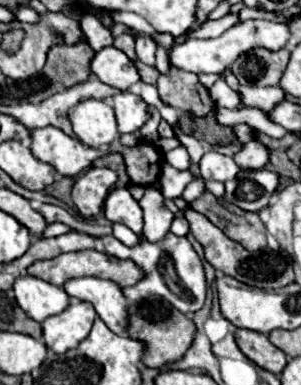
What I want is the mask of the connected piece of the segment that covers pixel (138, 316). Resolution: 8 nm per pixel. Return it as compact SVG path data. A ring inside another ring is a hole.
M147 296L139 302L127 304L127 322L127 336L145 344L141 362L149 368L161 368L169 362L181 360L195 334L193 322L179 310L173 310L173 306L169 306L161 296Z

